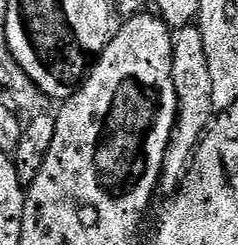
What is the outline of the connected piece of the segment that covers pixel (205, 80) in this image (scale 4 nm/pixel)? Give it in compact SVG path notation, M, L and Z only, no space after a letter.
M190 26L174 33L173 85L178 97L177 121L172 138L172 155L165 159L163 174L167 180L183 175L210 116L216 113L212 97L212 75L208 68L207 49L204 47L201 28Z

